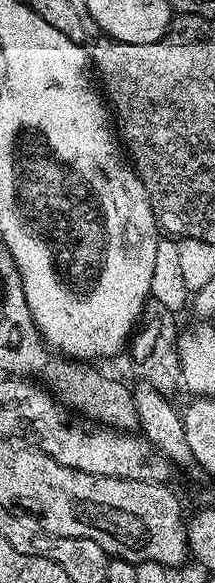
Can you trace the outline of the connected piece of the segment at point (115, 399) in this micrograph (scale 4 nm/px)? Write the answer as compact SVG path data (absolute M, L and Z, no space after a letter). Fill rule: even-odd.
M78 361L74 367L62 367L62 363L50 363L50 367L46 367L46 375L41 379L51 392L56 393L56 398L63 407L71 412L79 411L87 420L93 421L95 424L104 427L113 427L115 431L133 432L138 427L138 414L136 413L136 405L134 404L134 394L131 388L125 387L118 379L113 379L110 375L105 375L102 371L97 371L97 366L89 365L87 362Z

